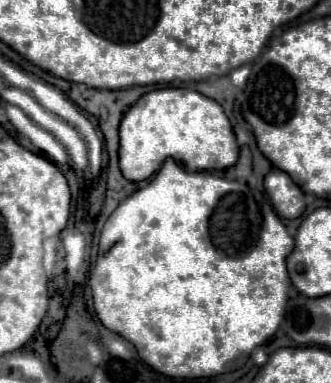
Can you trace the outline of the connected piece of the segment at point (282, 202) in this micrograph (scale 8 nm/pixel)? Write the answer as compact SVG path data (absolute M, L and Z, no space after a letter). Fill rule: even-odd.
M271 170L265 176L265 192L281 218L299 218L305 210L305 196L287 172Z

